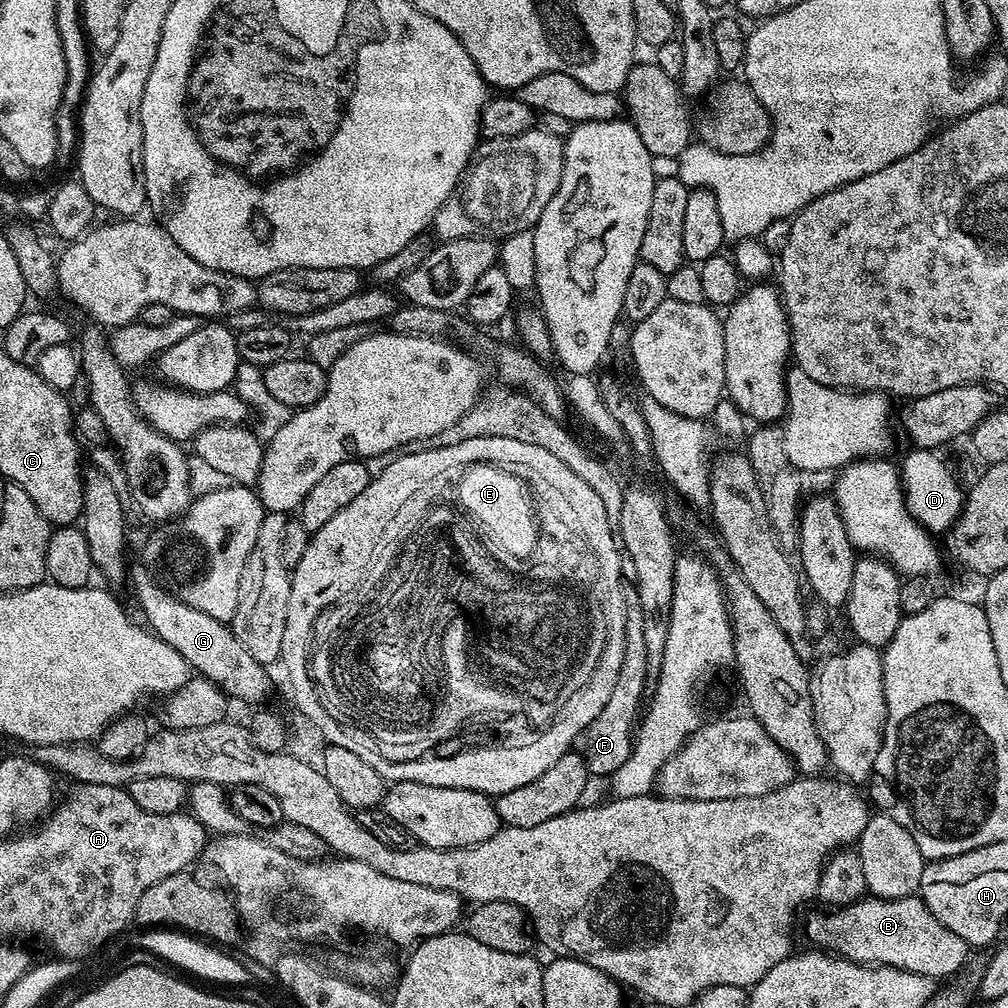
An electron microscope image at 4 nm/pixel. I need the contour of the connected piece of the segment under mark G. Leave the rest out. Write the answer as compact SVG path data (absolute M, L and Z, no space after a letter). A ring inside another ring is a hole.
M139 566L140 568L133 567L130 572L130 584L132 580L132 592L136 595L136 604L140 607L140 612L144 615L143 623L147 625L147 627L158 637L162 642L166 642L170 646L174 646L174 650L178 650L178 654L182 654L182 658L186 658L186 662L188 663L189 669L193 673L199 674L201 677L209 680L210 683L215 684L218 688L221 689L225 693L228 698L234 698L237 696L240 700L245 700L248 704L256 704L259 705L261 702L259 700L264 700L268 695L272 692L272 680L268 677L269 669L265 667L263 664L259 664L255 658L251 657L250 652L246 650L246 646L242 646L242 642L238 642L238 638L232 633L231 627L225 621L219 620L218 618L210 618L210 614L202 614L202 610L194 610L194 606L186 606L186 602L182 602L178 598L174 598L171 592L168 591L167 588L164 587L163 583L147 567Z

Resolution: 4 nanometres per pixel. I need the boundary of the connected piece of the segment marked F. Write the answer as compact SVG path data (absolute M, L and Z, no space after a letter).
M625 583L622 598L626 602L626 650L622 650L622 666L618 670L616 683L610 690L610 699L606 707L598 713L598 718L582 730L574 748L585 762L589 777L604 776L610 778L626 758L632 753L632 741L638 728L638 721L642 716L642 705L646 700L644 687L649 687L650 669L646 662L646 641L642 634L642 604L638 602L638 590L635 583Z

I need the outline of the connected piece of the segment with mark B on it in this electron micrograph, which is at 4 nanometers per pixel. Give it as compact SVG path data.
M915 895L900 900L861 898L845 908L820 911L824 912L814 913L804 928L812 943L809 945L845 956L856 964L904 968L933 978L955 977L970 953L969 944L958 938L958 934L946 930L946 926L930 914L924 901Z

